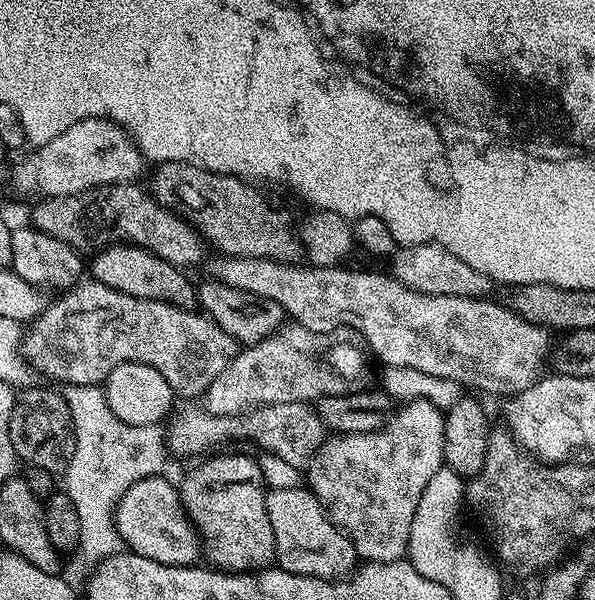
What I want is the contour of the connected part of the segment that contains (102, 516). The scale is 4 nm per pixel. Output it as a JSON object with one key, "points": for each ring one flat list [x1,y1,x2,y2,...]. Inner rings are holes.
{"points":[[102,386,67,387,65,398,75,426,75,452,65,476,65,492,72,499,81,523,77,555,90,565,98,565,121,550,114,516,119,498,135,483,164,470,162,467,169,460,167,441,162,426,125,425,109,409]]}

